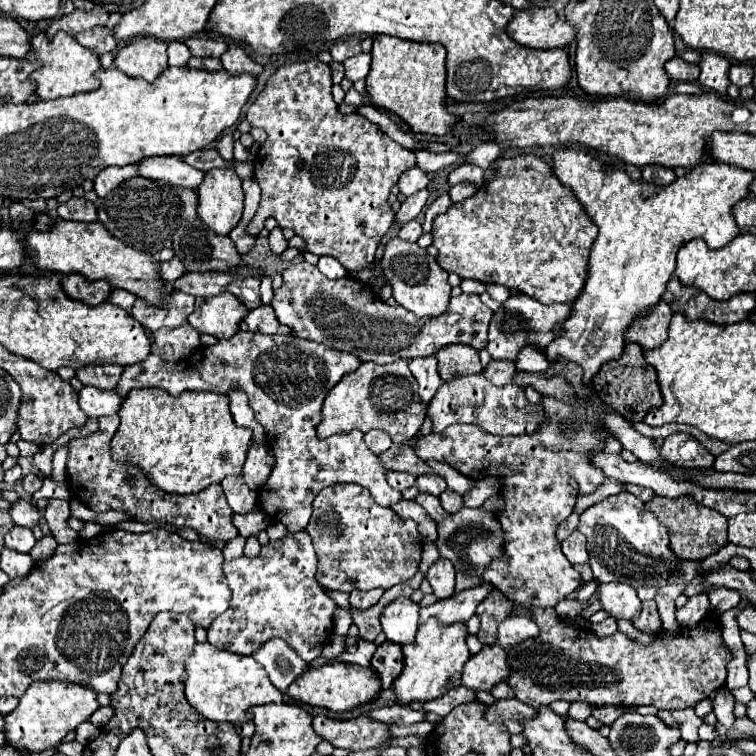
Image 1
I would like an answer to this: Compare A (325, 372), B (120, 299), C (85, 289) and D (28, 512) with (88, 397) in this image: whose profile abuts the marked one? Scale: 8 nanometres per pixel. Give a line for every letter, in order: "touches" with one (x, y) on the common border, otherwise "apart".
A: touches (119, 393)
B: apart
C: apart
D: apart

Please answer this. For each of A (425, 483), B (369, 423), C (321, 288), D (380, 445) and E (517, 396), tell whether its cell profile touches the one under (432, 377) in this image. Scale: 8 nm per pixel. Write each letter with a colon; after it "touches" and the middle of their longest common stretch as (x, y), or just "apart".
A: apart
B: touches (417, 386)
C: touches (422, 357)
D: apart
E: touches (436, 392)

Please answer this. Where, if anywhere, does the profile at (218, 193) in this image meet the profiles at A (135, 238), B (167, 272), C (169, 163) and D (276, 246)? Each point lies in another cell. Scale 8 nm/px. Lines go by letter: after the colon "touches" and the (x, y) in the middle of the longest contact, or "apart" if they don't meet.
A: touches (204, 221)
B: apart
C: touches (201, 182)
D: apart

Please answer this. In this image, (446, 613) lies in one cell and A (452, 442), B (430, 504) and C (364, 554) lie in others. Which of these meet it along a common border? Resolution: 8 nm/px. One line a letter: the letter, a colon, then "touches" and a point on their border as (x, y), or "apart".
A: touches (489, 583)
B: touches (467, 588)
C: apart

